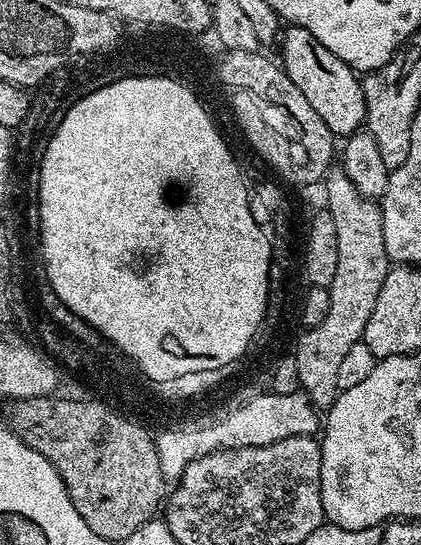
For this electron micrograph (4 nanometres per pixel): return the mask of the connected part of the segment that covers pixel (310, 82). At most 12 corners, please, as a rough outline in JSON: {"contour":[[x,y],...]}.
{"contour":[[304,28],[282,33],[282,70],[337,138],[364,127],[355,69]]}

